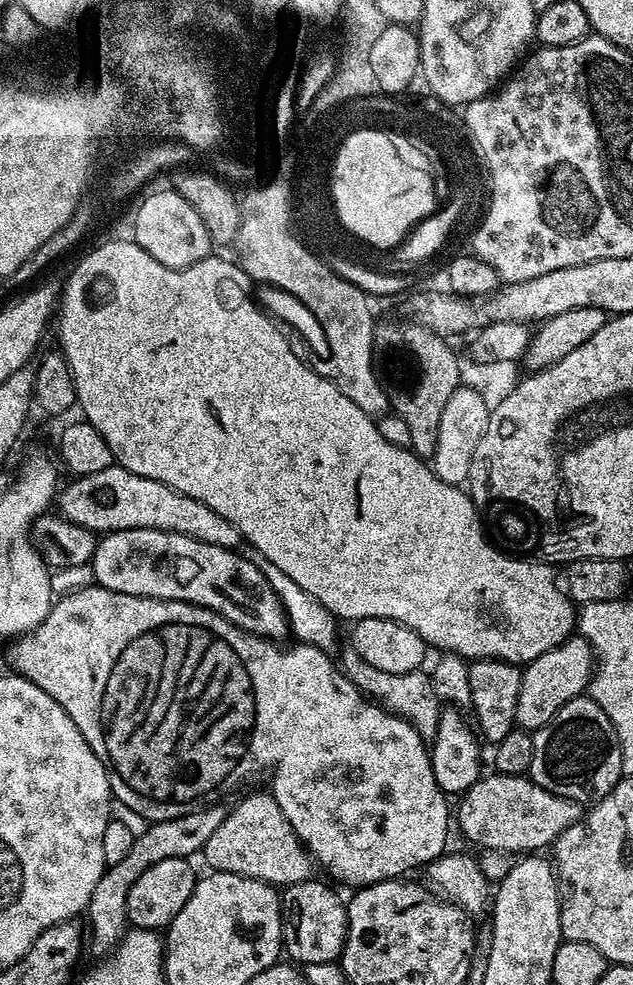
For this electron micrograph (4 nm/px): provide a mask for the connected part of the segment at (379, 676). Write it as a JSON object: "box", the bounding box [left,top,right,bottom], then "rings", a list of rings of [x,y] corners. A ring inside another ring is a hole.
{"box":[339,644,442,742],"rings":[[[350,644],[345,645],[341,652],[341,661],[339,660],[341,671],[354,682],[360,692],[379,704],[385,711],[410,722],[425,742],[434,740],[442,702],[437,696],[437,691],[434,690],[431,675],[427,671],[416,669],[410,674],[386,674],[386,670],[375,669],[370,663],[363,661]]]}

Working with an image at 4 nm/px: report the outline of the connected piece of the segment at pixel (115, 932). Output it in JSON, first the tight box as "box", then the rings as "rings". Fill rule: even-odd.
{"box":[86,802,230,958],"rings":[[[217,802],[211,806],[198,808],[190,814],[182,814],[182,818],[149,823],[146,834],[137,836],[134,846],[130,846],[130,854],[126,854],[122,862],[114,862],[105,867],[102,878],[98,878],[98,886],[94,886],[94,894],[86,909],[90,952],[92,948],[93,954],[100,956],[96,958],[107,957],[120,943],[120,939],[129,927],[126,902],[130,894],[130,886],[134,886],[134,882],[138,882],[138,878],[142,878],[142,874],[146,874],[146,870],[154,866],[154,862],[162,862],[166,858],[178,858],[179,856],[192,858],[195,852],[196,855],[203,853],[206,842],[214,838],[214,830],[218,830],[218,826],[226,822],[230,808],[229,805],[224,804],[227,803]],[[90,931],[92,931],[92,936]]]}

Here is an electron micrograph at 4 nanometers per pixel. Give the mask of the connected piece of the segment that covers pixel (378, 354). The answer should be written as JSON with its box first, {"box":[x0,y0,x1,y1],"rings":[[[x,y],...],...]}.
{"box":[374,319,461,458],"rings":[[[411,319],[381,323],[376,330],[374,363],[376,375],[385,392],[391,411],[406,422],[411,449],[421,458],[431,458],[438,446],[438,422],[450,394],[461,387],[460,360],[445,337],[431,332],[424,324]]]}

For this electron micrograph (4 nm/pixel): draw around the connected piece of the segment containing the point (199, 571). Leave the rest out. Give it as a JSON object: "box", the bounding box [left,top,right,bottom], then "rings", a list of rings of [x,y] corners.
{"box":[90,528,289,642],"rings":[[[131,528],[101,535],[90,563],[95,583],[102,588],[118,590],[122,594],[153,596],[159,600],[181,600],[187,604],[197,604],[200,608],[219,612],[242,630],[254,636],[263,636],[266,640],[280,642],[285,639],[284,635],[286,637],[289,635],[287,614],[278,594],[271,589],[270,583],[261,570],[258,570],[258,566],[252,564],[239,551],[203,544],[194,538],[173,532]]]}

